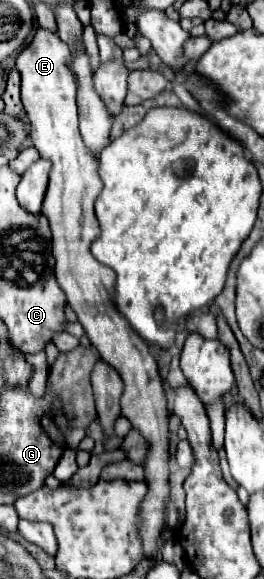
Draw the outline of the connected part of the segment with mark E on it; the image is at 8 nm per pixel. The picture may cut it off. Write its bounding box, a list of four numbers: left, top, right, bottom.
[16,27,170,557]

